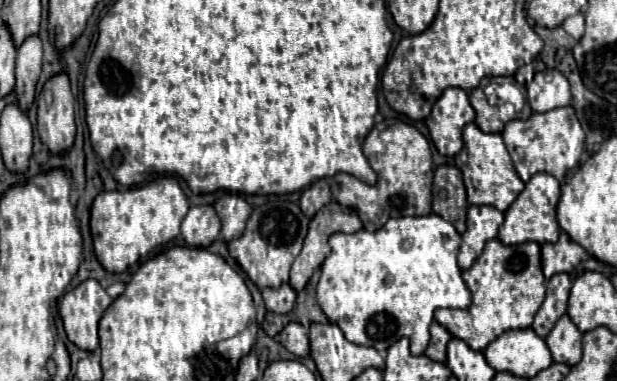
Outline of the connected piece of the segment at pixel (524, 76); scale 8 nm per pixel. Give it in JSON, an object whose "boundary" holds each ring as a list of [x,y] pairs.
{"boundary":[[[527,64],[522,66],[515,74],[515,80],[523,85],[527,85],[533,80],[535,75],[535,69],[533,64]]]}

